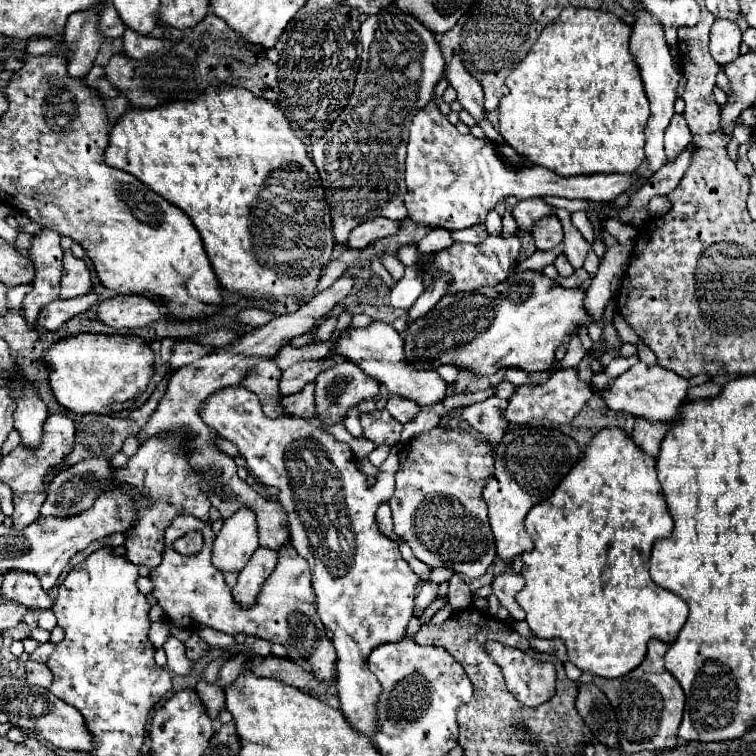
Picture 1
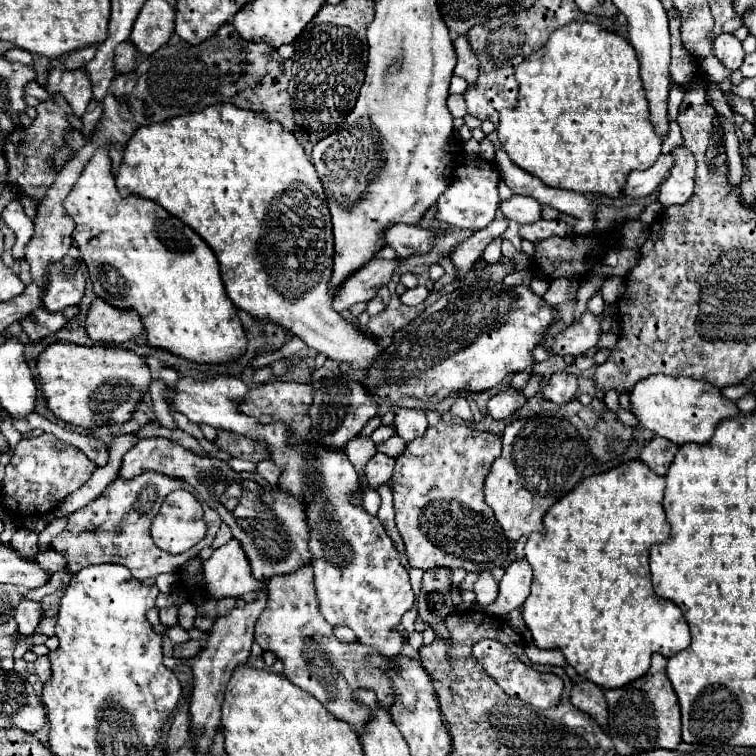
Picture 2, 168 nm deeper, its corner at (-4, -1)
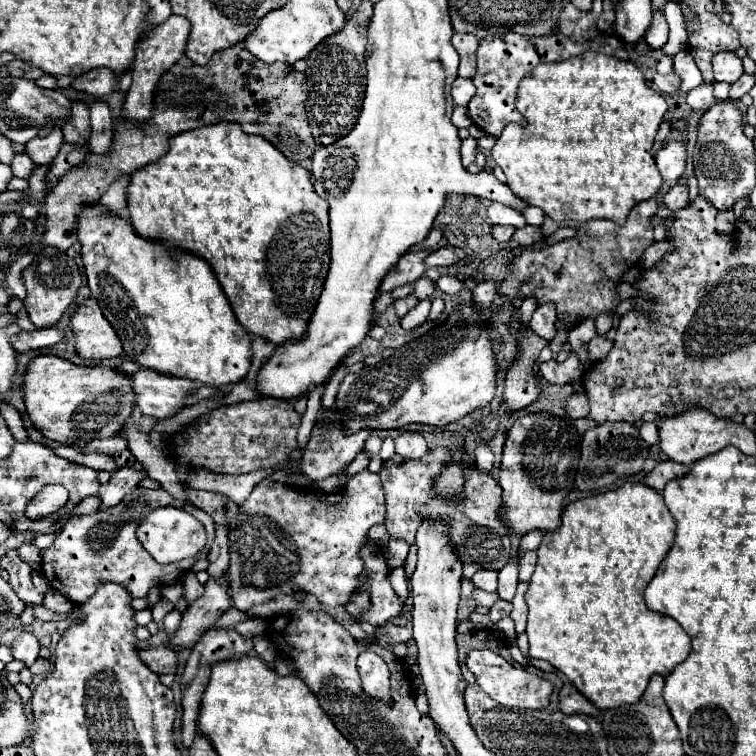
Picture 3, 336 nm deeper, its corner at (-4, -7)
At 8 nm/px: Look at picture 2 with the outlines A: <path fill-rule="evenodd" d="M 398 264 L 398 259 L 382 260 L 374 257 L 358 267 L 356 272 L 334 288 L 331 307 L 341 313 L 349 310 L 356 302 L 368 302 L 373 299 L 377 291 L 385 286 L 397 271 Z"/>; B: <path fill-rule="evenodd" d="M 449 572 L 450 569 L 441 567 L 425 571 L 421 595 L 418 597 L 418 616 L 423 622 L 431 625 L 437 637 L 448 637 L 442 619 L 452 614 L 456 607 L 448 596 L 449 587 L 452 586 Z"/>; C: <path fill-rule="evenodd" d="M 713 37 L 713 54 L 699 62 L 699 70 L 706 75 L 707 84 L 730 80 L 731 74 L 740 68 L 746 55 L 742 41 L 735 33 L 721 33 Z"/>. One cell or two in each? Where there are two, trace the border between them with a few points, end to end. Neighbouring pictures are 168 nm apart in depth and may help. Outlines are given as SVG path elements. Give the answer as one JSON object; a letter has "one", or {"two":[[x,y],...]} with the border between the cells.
{"A":"one","B":"one","C":{"two":[[712,54],[723,64],[733,71]]}}

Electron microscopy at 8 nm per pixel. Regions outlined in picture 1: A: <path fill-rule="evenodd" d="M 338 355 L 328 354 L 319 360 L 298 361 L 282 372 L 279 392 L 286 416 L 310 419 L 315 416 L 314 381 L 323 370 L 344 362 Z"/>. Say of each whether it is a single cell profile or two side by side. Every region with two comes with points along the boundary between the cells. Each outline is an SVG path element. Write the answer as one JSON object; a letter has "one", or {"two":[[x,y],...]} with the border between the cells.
{"A":{"two":[[313,382],[308,382],[297,392],[282,396]]}}

